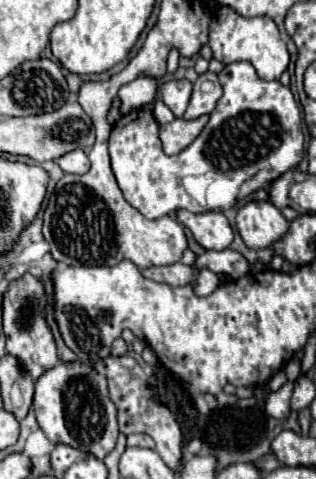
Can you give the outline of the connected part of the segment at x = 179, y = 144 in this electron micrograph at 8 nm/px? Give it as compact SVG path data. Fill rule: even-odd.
M203 115L203 117L193 119L193 121L175 119L167 125L163 125L159 129L159 139L163 143L163 151L167 155L181 153L187 145L191 145L197 139L197 135L201 133L201 129L205 127L207 121L209 121L209 115Z

